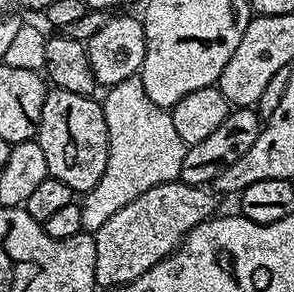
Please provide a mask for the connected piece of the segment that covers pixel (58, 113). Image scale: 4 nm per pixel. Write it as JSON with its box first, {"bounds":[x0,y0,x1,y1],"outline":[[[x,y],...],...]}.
{"bounds":[37,89,109,193],"outline":[[[58,89],[48,90],[45,97],[45,105],[41,105],[41,121],[39,122],[39,133],[37,141],[41,145],[41,150],[45,152],[45,165],[47,166],[48,176],[57,181],[65,181],[65,185],[69,185],[69,189],[73,193],[86,193],[93,189],[93,185],[97,185],[97,181],[101,181],[101,173],[105,173],[105,161],[109,161],[109,129],[105,125],[105,113],[103,112],[103,104],[98,98],[90,95],[82,95],[81,93],[69,93]]]}

